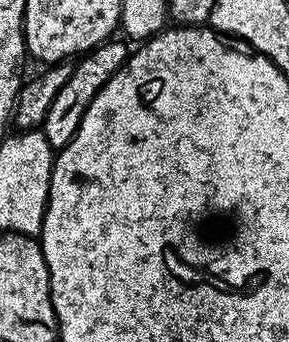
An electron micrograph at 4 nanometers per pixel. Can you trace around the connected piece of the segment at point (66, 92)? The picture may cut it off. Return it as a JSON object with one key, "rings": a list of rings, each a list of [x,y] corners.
{"rings":[[[123,38],[106,40],[104,44],[98,44],[96,48],[74,61],[73,74],[69,74],[69,82],[65,82],[61,90],[57,90],[57,98],[53,98],[53,103],[49,106],[49,114],[45,114],[45,122],[41,129],[51,149],[58,150],[69,146],[73,134],[77,134],[77,126],[85,110],[89,110],[89,102],[93,102],[101,86],[105,86],[105,82],[109,82],[109,78],[113,78],[113,74],[117,74],[121,66],[125,66],[129,55],[129,47],[127,48],[126,43],[128,44],[128,41]]]}

